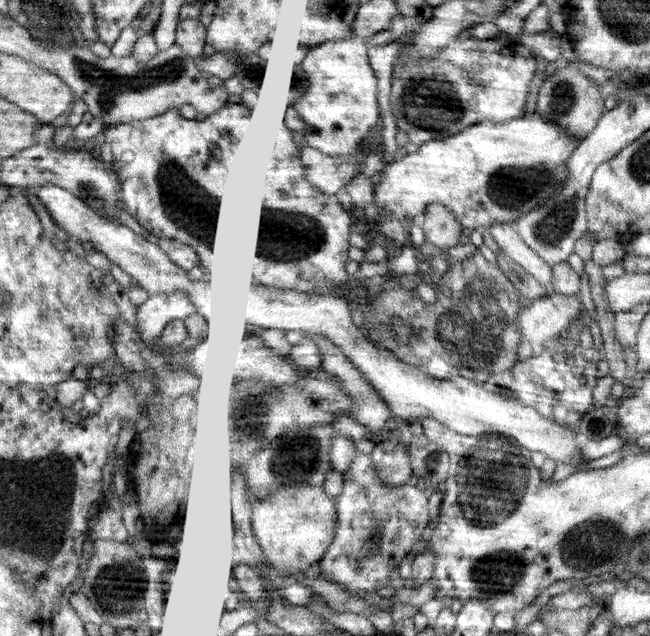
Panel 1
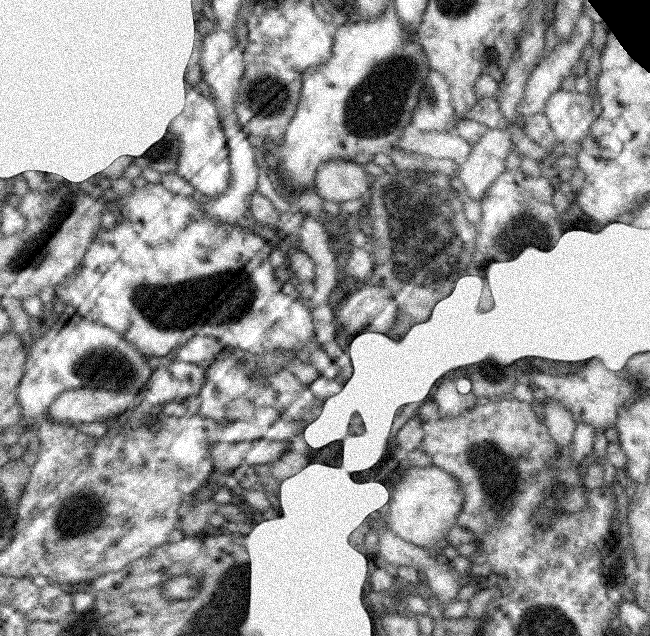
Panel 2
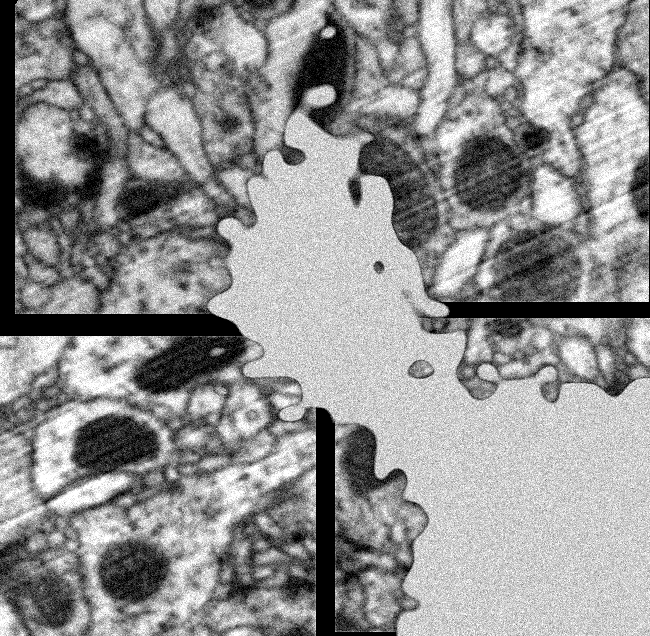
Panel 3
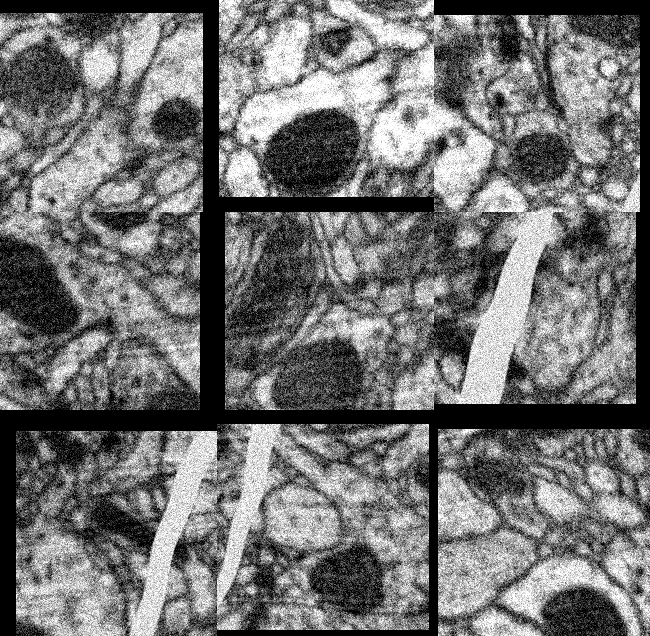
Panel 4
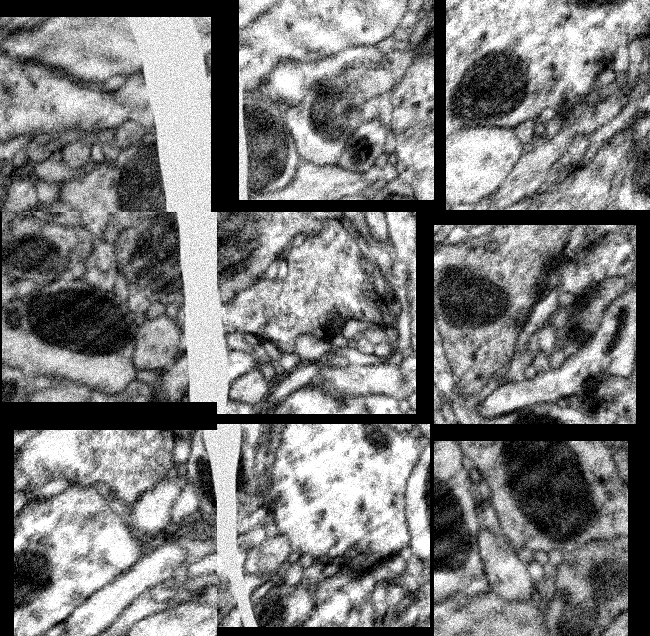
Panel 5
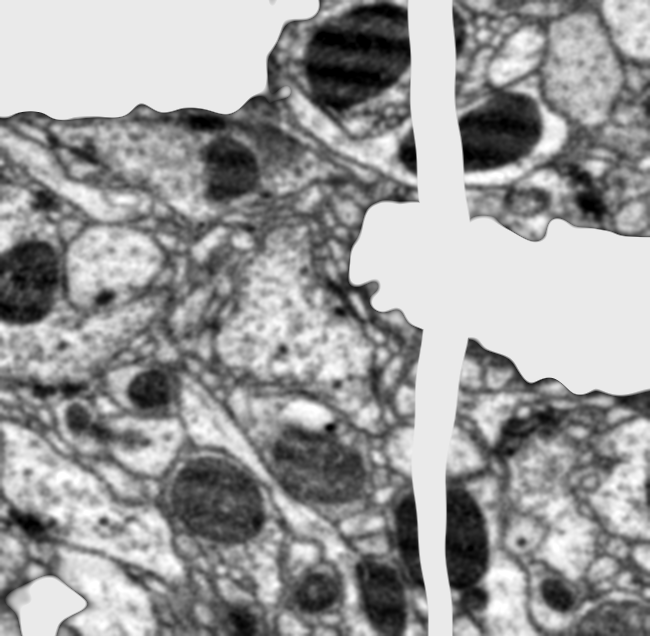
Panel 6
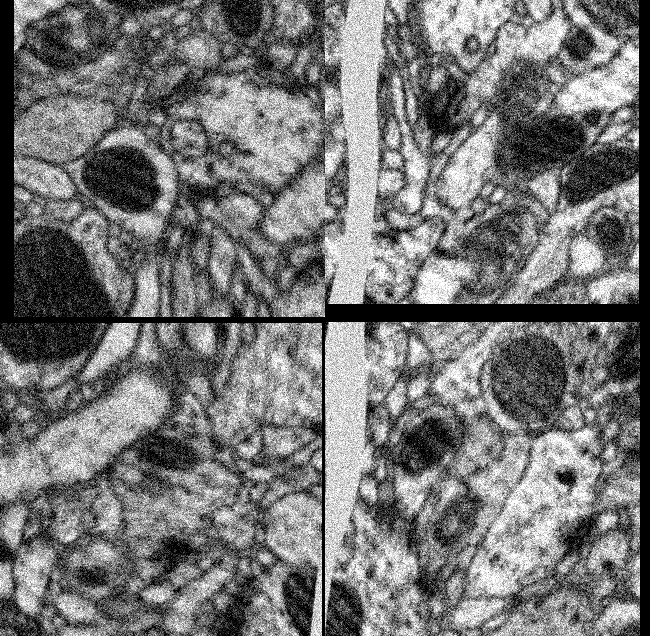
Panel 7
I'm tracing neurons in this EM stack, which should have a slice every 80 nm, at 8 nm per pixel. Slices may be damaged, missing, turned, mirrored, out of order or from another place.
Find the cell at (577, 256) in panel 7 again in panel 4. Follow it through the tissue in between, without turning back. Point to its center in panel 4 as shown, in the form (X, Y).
(342, 257)

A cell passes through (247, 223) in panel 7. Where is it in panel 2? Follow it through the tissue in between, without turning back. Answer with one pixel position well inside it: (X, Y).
(200, 349)

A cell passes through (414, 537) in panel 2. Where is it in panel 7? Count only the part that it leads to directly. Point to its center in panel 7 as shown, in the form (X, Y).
(298, 529)

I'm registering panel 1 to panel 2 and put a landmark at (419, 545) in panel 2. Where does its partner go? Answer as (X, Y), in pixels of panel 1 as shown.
(273, 565)

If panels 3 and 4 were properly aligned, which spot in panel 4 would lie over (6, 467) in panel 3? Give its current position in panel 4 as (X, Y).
(489, 560)

